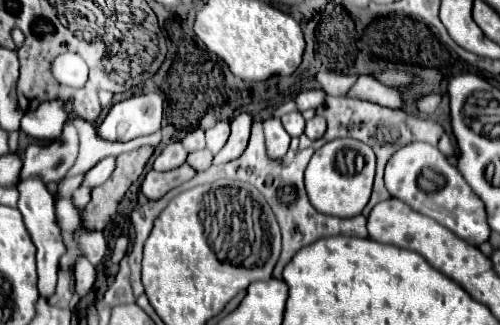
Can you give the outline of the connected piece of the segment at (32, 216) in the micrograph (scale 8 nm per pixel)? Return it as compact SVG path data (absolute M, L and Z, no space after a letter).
M33 177L33 179L27 179L27 181L21 181L19 183L19 211L23 215L23 221L25 221L25 227L37 247L37 273L39 273L39 295L41 297L49 297L53 291L55 291L55 283L57 283L57 267L59 267L59 259L61 255L67 253L67 247L63 243L63 237L61 237L61 227L59 227L59 221L55 217L55 201L47 189L47 185L39 179L39 177Z

